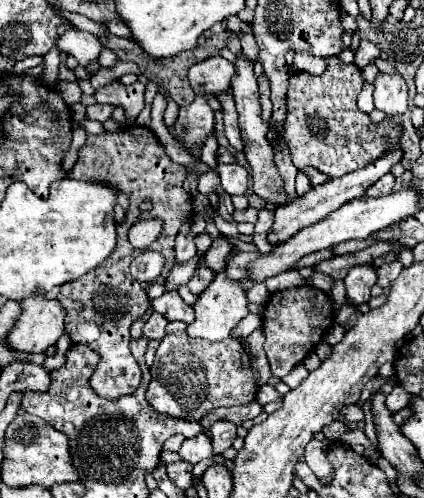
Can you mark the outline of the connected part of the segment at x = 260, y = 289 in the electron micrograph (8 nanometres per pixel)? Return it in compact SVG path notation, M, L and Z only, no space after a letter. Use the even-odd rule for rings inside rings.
M264 283L256 284L247 292L248 302L257 305L265 305L266 302L268 302L269 297L270 292L268 291Z

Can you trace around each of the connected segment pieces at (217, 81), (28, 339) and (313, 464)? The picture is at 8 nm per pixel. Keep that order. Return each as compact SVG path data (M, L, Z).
M214 56L204 62L198 62L188 72L192 90L196 94L200 94L200 92L212 92L212 94L226 92L226 90L230 90L234 76L236 76L236 66L222 56Z
M34 294L20 300L20 316L6 336L8 348L16 352L44 352L56 344L64 332L66 310L56 300L46 300L42 294Z
M312 440L306 448L306 454L304 454L304 462L318 474L320 480L328 482L330 480L330 474L332 474L332 466L330 462L326 460L326 446L318 440Z

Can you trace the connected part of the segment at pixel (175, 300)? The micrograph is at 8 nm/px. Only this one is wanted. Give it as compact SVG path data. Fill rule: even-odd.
M166 292L160 298L154 298L152 308L158 314L164 314L170 322L180 320L180 322L192 324L192 320L194 320L194 308L190 304L186 304L176 292Z

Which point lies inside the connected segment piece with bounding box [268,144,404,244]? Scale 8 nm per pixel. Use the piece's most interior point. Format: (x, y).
(320, 201)

